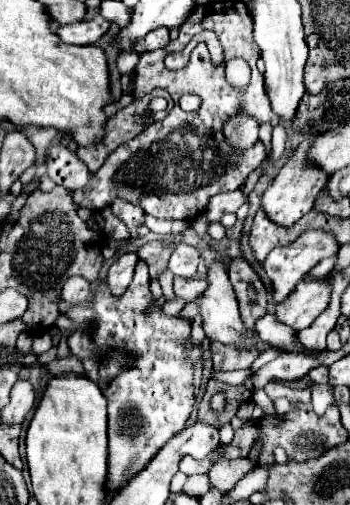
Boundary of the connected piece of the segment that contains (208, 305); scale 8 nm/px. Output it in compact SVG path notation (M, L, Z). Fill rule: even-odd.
M214 262L208 270L208 290L198 298L198 304L200 304L200 314L204 318L204 330L206 330L206 336L210 340L216 340L216 342L222 342L222 344L228 344L228 346L236 346L236 348L254 348L254 350L260 350L258 354L266 352L270 348L268 342L260 340L256 332L250 332L246 328L246 324L242 322L240 318L240 312L238 312L238 302L234 298L234 288L228 280L228 274L226 274L226 268L222 262Z

